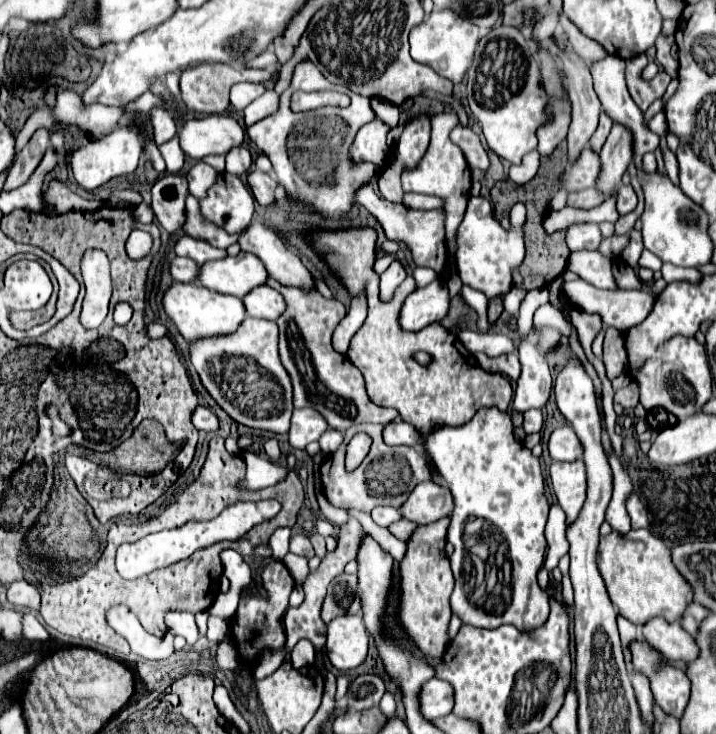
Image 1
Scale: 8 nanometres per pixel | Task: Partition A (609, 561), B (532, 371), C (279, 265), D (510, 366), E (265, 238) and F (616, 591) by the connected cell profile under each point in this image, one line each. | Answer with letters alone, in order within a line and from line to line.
A F
B
C E
D

